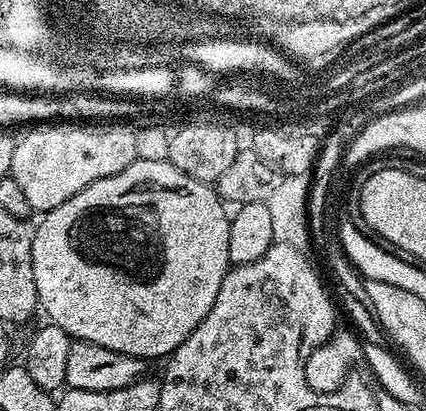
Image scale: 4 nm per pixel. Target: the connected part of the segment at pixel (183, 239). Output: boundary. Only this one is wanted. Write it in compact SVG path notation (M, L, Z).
M166 159L164 161L136 160L119 175L107 175L107 179L99 179L91 183L91 187L83 187L79 195L71 195L67 203L59 203L49 213L40 218L41 222L33 229L33 246L31 247L31 263L35 271L35 291L40 312L46 313L52 324L67 331L70 338L79 341L90 341L99 347L107 347L107 351L119 351L123 355L131 355L142 359L149 357L168 358L170 353L183 343L203 323L207 311L211 311L211 303L215 303L215 295L219 295L219 287L229 274L229 222L230 214L225 214L226 206L217 195L212 184L191 179L191 175L183 175L179 167L175 167Z

